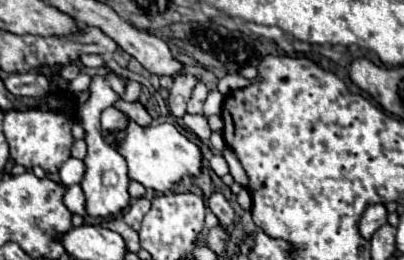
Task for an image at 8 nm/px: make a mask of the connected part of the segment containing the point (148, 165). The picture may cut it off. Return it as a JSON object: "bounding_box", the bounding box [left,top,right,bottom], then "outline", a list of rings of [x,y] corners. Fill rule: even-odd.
{"bounding_box":[105,120,201,194],"outline":[[[129,120],[123,132],[125,140],[121,144],[115,144],[117,132],[107,132],[105,138],[127,160],[129,178],[143,184],[145,188],[163,194],[171,190],[183,176],[195,176],[201,168],[201,150],[191,140],[187,140],[173,124],[151,124],[143,128]]]}

